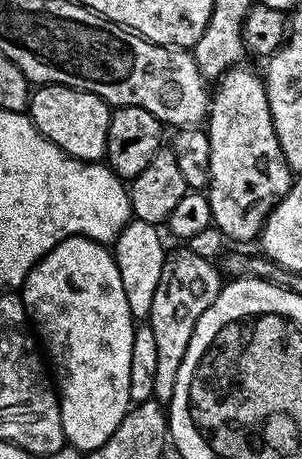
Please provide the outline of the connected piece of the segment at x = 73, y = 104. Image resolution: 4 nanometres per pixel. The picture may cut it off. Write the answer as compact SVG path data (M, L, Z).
M42 85L31 94L30 116L42 136L72 157L80 161L105 160L106 135L112 114L108 102L98 95L65 85Z

